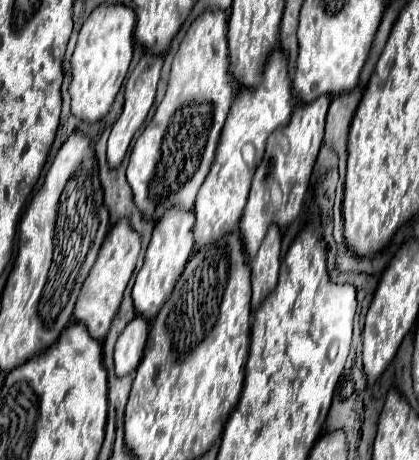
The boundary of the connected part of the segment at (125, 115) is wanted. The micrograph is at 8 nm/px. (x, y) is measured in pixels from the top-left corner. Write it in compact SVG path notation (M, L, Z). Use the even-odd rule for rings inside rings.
M146 53L138 65L134 67L134 71L130 73L128 81L126 81L126 87L124 87L124 109L122 109L122 115L118 117L118 121L114 123L112 127L112 133L110 133L110 139L108 139L108 149L106 149L106 157L108 157L108 165L110 167L118 167L130 147L130 141L134 137L134 133L142 127L152 103L154 103L154 95L156 95L156 85L158 85L158 79L160 79L160 69L162 69L162 55L154 55L154 53Z

